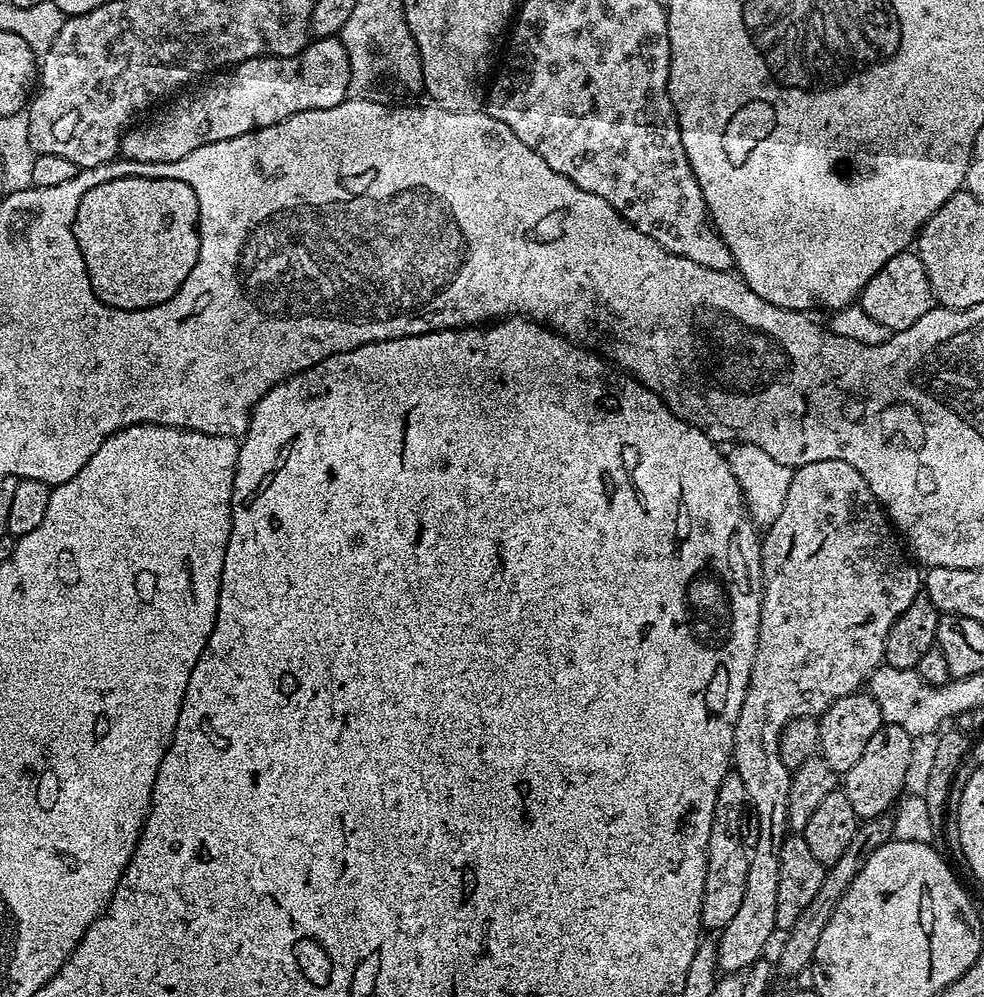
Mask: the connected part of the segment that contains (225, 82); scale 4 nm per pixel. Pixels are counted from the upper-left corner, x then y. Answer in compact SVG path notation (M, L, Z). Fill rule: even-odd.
M321 36L298 54L250 58L215 73L200 86L197 92L177 95L169 108L161 107L160 115L153 122L131 127L120 143L121 157L147 164L178 162L178 158L186 158L186 154L198 150L198 146L238 138L306 110L330 110L330 106L349 99L352 71L350 58L339 38Z

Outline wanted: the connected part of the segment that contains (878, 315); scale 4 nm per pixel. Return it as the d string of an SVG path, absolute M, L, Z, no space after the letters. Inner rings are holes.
M915 251L898 252L894 258L890 258L886 266L882 266L878 274L864 284L863 290L858 293L858 306L892 333L914 326L922 314L929 312L934 307L930 278L926 278L926 266L922 266Z

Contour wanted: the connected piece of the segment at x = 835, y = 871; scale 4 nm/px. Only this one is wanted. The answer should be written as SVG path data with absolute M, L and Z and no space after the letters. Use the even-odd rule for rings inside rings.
M885 814L875 816L873 820L863 821L857 827L854 838L850 838L850 846L846 846L842 858L838 858L838 862L827 865L822 878L822 886L818 886L818 894L814 894L810 906L806 906L806 910L802 910L802 914L798 914L794 926L787 929L785 936L788 937L785 938L784 945L780 948L780 957L774 960L779 975L781 972L784 976L796 976L804 967L805 971L812 964L814 950L818 946L818 938L822 934L826 922L831 918L834 906L838 906L842 894L858 874L864 860L870 858L870 854L874 854L874 850L878 850L878 846L882 846L887 840L893 839L892 819L891 815Z

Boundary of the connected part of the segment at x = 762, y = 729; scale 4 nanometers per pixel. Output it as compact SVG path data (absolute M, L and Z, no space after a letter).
M827 460L826 462L810 462L806 466L795 469L790 478L790 490L786 490L786 506L782 506L782 514L778 514L778 518L774 518L774 522L768 529L763 533L762 543L760 545L760 575L762 577L762 599L760 602L760 625L758 626L758 642L756 643L756 653L754 654L754 664L750 670L750 682L748 683L748 689L746 690L746 698L742 698L742 710L738 714L738 722L734 726L734 742L732 743L732 762L731 767L738 774L738 778L742 778L742 782L746 786L746 794L748 795L748 804L750 805L751 811L755 812L758 816L758 827L759 837L756 848L751 849L748 858L748 869L746 870L746 894L742 894L742 903L738 905L738 911L734 914L734 918L730 918L730 922L726 922L726 926L719 929L718 939L716 940L716 966L721 973L724 974L740 974L745 971L753 962L761 959L765 955L764 947L768 944L768 939L771 938L772 932L777 931L776 926L776 911L778 910L778 862L780 861L780 847L784 841L784 837L789 835L790 829L788 826L788 818L790 815L790 801L794 796L794 776L788 767L782 762L782 754L778 754L778 742L780 741L780 735L785 726L788 725L788 721L794 718L802 718L803 716L810 716L813 718L819 718L824 711L834 702L838 702L838 698L846 698L852 692L859 692L865 687L866 681L875 668L879 668L884 663L884 651L886 650L886 638L890 634L890 630L894 626L894 622L903 614L906 610L906 606L910 606L910 602L914 602L916 597L921 595L922 592L922 572L919 567L910 559L909 553L902 547L900 549L901 541L898 539L897 533L894 531L893 525L890 523L889 517L886 515L883 508L880 507L880 503L874 498L874 494L870 490L870 486L866 486L866 478L862 478L862 474L858 470L854 470L854 466L849 466L847 462L838 462L837 460Z

